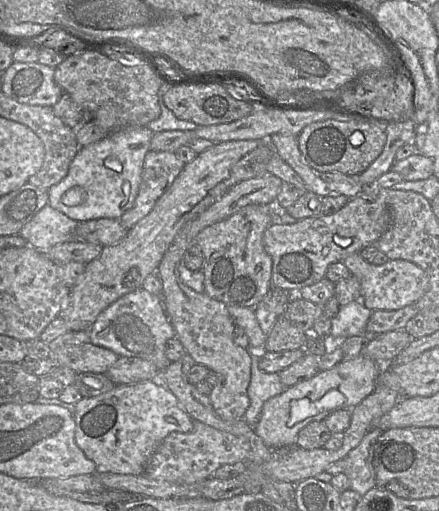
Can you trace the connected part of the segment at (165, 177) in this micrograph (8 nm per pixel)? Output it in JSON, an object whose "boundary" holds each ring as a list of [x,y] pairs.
{"boundary":[[[167,151],[147,152],[144,158],[141,183],[133,206],[119,218],[128,231],[147,216],[157,200],[172,185],[185,163],[175,153]]]}

